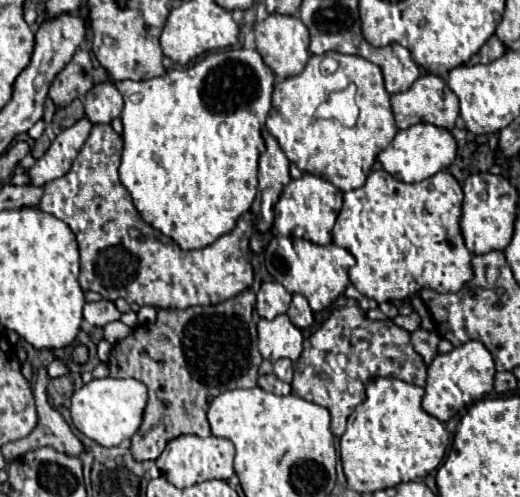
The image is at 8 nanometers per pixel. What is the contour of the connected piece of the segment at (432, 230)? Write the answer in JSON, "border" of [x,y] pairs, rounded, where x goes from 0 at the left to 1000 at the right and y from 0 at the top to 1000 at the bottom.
{"border":[[[717,342],[706,354],[702,374],[663,386],[660,419],[637,467],[640,487],[671,503],[687,523],[687,531],[671,543],[679,575],[694,592],[725,604],[729,612],[744,604],[775,604],[806,588],[810,579],[833,579],[848,592],[883,588],[890,571],[910,559],[906,511],[894,499],[883,463],[887,406],[890,406],[890,382],[883,366],[856,342],[798,370],[767,366],[740,342]]]}

